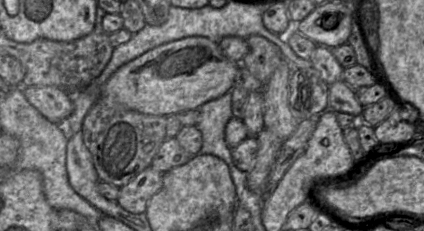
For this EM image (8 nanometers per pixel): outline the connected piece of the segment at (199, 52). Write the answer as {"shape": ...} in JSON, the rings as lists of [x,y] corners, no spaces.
{"shape":[[[201,36],[182,38],[155,47],[121,66],[102,86],[100,99],[107,106],[123,106],[146,115],[177,115],[183,111],[196,110],[230,91],[234,86],[239,64],[228,60],[222,54],[218,42]]]}

